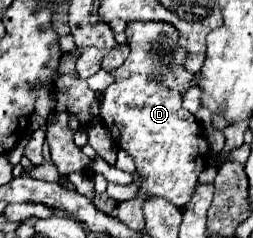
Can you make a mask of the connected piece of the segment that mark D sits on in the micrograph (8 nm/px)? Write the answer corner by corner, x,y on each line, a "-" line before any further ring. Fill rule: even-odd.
133,22
133,24
127,24
125,34
127,34
127,46
129,46
131,54
119,68
113,70
115,84
111,84
105,92
105,96
101,98
101,122
109,130
113,142
119,148
127,150
135,160
137,174
139,174
139,178
143,178
137,196
141,196
141,198
163,196
173,206
181,208
191,200
193,190
197,186
197,178
207,168
209,156
211,156
211,150
209,150
209,144
207,144
201,124
193,118
191,112
183,110
183,106
181,106
181,98
191,88
195,76
189,74
183,66
187,60
187,52
181,50
181,46
177,46
179,34
171,24

